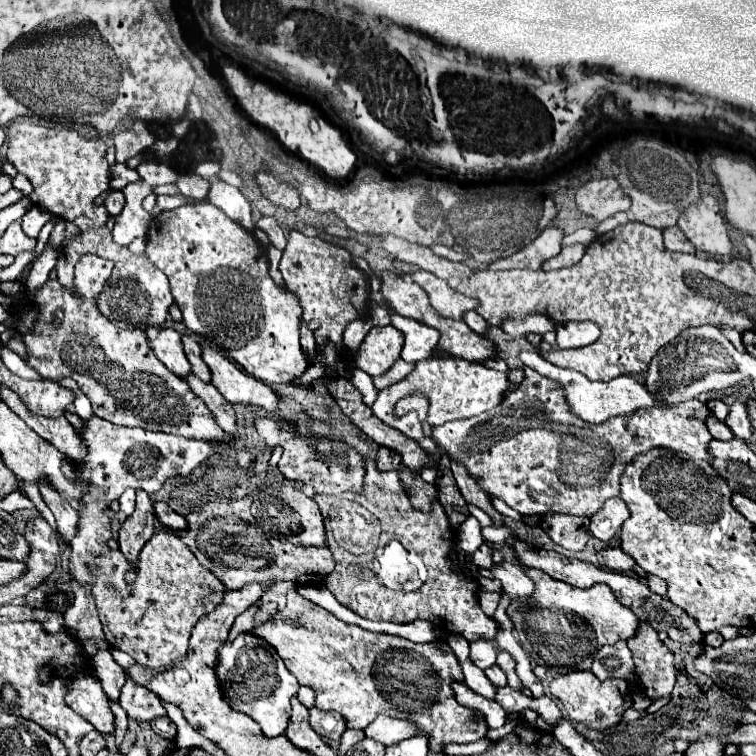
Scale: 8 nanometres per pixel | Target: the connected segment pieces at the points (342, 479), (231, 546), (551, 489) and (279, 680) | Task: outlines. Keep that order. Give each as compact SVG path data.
M255 417L253 425L267 447L275 449L279 445L283 449L283 455L279 459L279 471L285 479L301 481L311 487L311 491L327 495L363 489L365 457L351 445L327 437L317 437L307 427L299 427L285 417Z
M253 493L227 501L207 501L191 511L187 527L173 531L193 551L203 567L207 567L227 589L237 589L253 581L265 581L267 575L329 575L333 569L333 555L327 547L301 547L281 543L267 537L251 515Z
M523 367L523 371L525 379L521 381L519 389L505 397L503 403L499 403L499 407L471 419L451 421L433 427L433 439L445 453L449 453L451 459L463 463L469 469L471 477L477 479L483 491L503 499L521 515L557 511L579 517L591 517L601 509L601 505L607 499L619 495L619 479L623 475L625 465L635 455L645 453L653 447L671 447L691 455L693 459L711 459L709 443L713 437L705 425L705 419L711 415L711 411L699 399L665 409L651 407L637 411L631 417L615 417L605 423L591 425L583 423L583 419L579 419L571 411L571 407L567 407L567 399L563 399L563 387L559 387L559 383L539 375L531 367Z
M241 633L233 641L219 647L219 663L215 665L215 675L223 687L223 697L235 711L249 715L263 733L283 733L291 715L289 699L297 693L299 683L287 671L281 657L263 639L255 635Z

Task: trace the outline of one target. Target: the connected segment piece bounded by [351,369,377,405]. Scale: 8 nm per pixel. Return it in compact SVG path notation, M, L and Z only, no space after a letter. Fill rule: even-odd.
M353 369L353 385L363 393L363 397L365 397L365 403L367 405L371 405L373 401L375 401L375 397L377 397L377 389L375 389L375 385L373 385L373 379L365 373L365 371L359 371L359 369Z

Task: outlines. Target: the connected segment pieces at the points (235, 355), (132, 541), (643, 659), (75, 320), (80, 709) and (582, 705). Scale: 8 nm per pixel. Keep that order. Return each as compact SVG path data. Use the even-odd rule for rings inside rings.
M183 205L173 211L159 213L151 219L147 231L147 257L159 267L169 283L171 295L183 313L185 325L207 341L211 347L231 357L245 373L269 383L293 383L307 371L307 357L299 343L299 329L303 321L303 309L299 297L279 285L269 275L269 257L261 251L261 245L239 223L229 219L217 207L205 205Z
M137 491L137 509L119 529L121 553L131 563L131 567L135 567L143 545L153 537L153 533L155 533L155 511L151 497L145 491Z
M639 621L639 631L635 631L627 645L633 653L635 673L645 695L649 699L669 695L673 691L677 671L673 665L673 653L663 645L657 631Z
M83 255L75 265L73 291L67 291L57 279L47 279L39 291L27 293L27 303L17 311L19 321L15 321L15 331L27 347L25 363L49 379L73 377L89 397L93 413L113 425L163 431L197 441L229 441L205 403L153 355L145 333L139 329L117 329L97 309L99 293L111 271L111 261ZM57 309L63 309L65 321L53 327L51 321Z
M79 675L67 691L67 705L87 719L99 733L113 733L113 713L109 709L109 699L101 687L101 681L93 675Z
M573 671L567 675L559 675L551 681L549 689L551 689L551 695L563 703L569 719L597 731L615 727L623 719L623 713L633 705L631 691L623 679L599 681L591 671Z

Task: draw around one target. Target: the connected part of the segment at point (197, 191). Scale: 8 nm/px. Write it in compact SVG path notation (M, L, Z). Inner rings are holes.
M193 173L181 175L177 179L177 187L183 195L193 197L193 199L205 199L207 193L209 193L209 183L203 181L199 175L193 175Z

